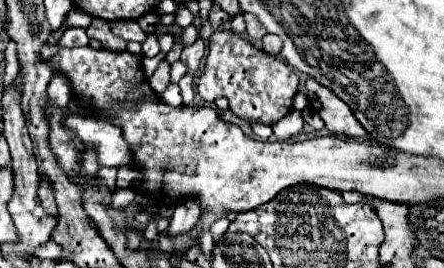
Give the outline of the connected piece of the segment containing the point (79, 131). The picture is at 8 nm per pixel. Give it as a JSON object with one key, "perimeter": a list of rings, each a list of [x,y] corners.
{"perimeter":[[[66,114],[62,118],[62,126],[70,130],[86,150],[94,150],[100,166],[126,166],[132,162],[132,152],[126,140],[122,138],[122,130],[102,118],[84,118],[82,114]]]}

